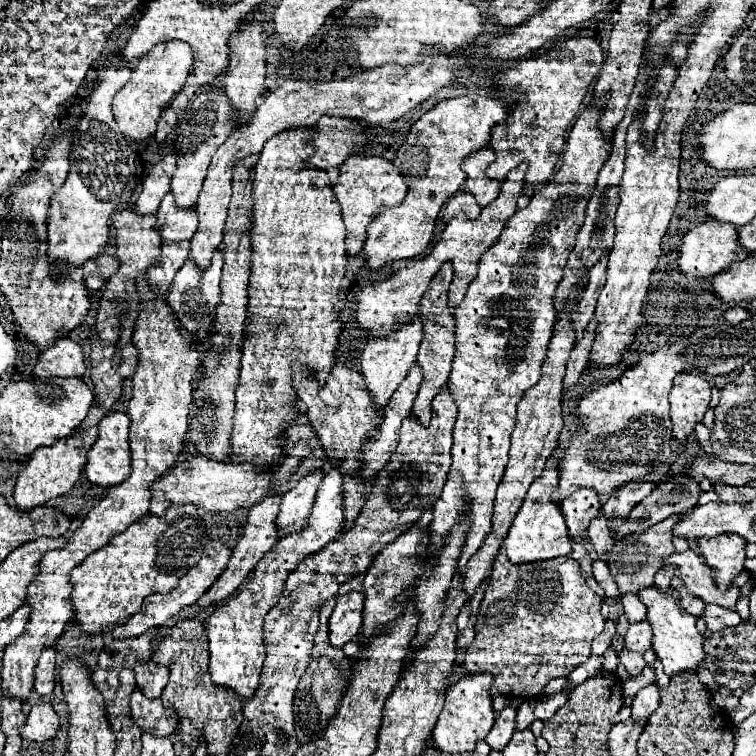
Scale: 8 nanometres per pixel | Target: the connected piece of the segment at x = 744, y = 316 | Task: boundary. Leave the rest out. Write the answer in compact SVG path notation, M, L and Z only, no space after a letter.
M734 306L734 308L730 308L730 310L724 314L724 318L726 318L730 324L740 324L742 320L748 320L748 318L750 318L750 312L744 310L744 308L740 308L740 306Z

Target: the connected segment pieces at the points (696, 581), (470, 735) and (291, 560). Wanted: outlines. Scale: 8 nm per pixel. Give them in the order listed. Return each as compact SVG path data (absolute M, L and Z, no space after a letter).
M686 550L680 554L676 552L666 560L666 564L678 566L674 570L674 574L684 578L684 584L690 590L690 594L698 596L704 604L718 604L722 608L734 610L734 606L740 598L740 588L732 584L726 592L720 592L712 578L712 570L704 564L702 556L698 556L692 550Z
M474 674L474 676L462 678L456 686L448 688L448 698L446 698L442 716L438 718L438 724L432 734L438 750L450 752L450 754L472 752L476 748L476 742L488 736L496 718L492 708L490 686L492 686L492 674Z
M330 468L316 494L316 504L308 526L302 532L280 538L278 544L256 564L244 590L240 594L230 596L226 604L218 606L214 614L204 622L210 640L210 676L216 686L226 686L234 690L242 698L242 702L252 698L254 690L258 688L258 676L266 658L266 648L262 642L262 622L266 612L280 600L288 574L296 570L302 558L308 558L310 554L316 554L316 550L322 550L342 530L344 522L342 482L344 478L340 470Z

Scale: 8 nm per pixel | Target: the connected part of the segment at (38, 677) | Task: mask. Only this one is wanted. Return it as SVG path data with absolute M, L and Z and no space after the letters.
M45 648L34 670L34 690L38 694L52 694L54 684L56 684L56 652L52 648Z

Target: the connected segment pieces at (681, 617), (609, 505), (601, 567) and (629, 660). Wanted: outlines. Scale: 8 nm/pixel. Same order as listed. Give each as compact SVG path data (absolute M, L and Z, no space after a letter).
M650 586L650 588L644 588L638 592L638 598L644 602L644 606L648 608L648 616L646 620L650 622L652 626L652 646L654 646L654 652L658 656L658 660L662 662L664 666L664 672L668 676L674 676L674 674L680 674L680 672L694 672L702 662L704 662L704 634L700 634L696 630L696 618L686 614L680 606L680 600L678 596L670 596L670 592L676 592L676 590L668 590L668 592L660 592L658 588Z
M630 482L612 492L612 496L602 506L602 514L606 514L608 520L626 518L630 514L630 510L636 504L640 504L654 488L656 488L656 484L650 484L650 482Z
M596 560L596 562L594 562L594 578L596 578L596 582L602 586L606 598L610 598L610 600L620 600L618 586L616 586L614 578L610 576L610 570L608 570L608 564L606 564L606 562L602 562L602 560Z
M628 650L620 652L620 662L630 676L638 676L642 672L642 668L646 666L642 654L634 654L634 652L628 652Z

